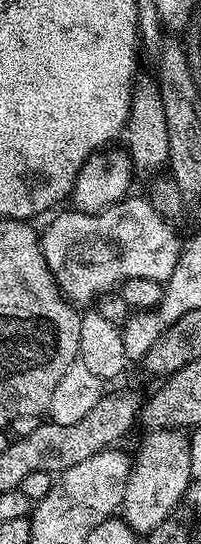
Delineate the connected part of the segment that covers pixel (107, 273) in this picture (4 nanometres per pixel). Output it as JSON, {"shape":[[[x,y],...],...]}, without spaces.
{"shape":[[[126,196],[121,201],[107,207],[96,214],[86,214],[75,208],[67,208],[63,214],[55,213],[46,231],[41,231],[42,251],[44,260],[54,277],[54,283],[58,285],[61,294],[67,302],[75,307],[83,308],[89,302],[97,303],[100,296],[123,284],[140,280],[156,280],[160,283],[170,281],[172,272],[178,263],[178,257],[182,254],[183,243],[178,242],[178,234],[173,230],[171,223],[158,214],[151,207],[145,197],[132,198]]]}

